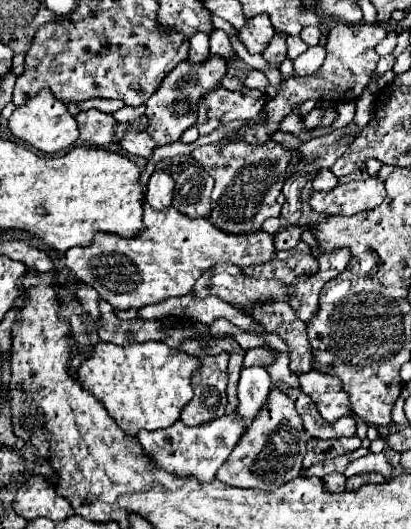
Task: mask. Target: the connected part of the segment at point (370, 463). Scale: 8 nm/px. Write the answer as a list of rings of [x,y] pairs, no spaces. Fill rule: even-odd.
[[[369,454],[365,458],[359,458],[359,460],[353,460],[349,462],[349,466],[345,468],[345,476],[351,478],[355,474],[361,474],[361,472],[381,472],[385,478],[391,474],[391,466],[385,458],[385,454]]]

